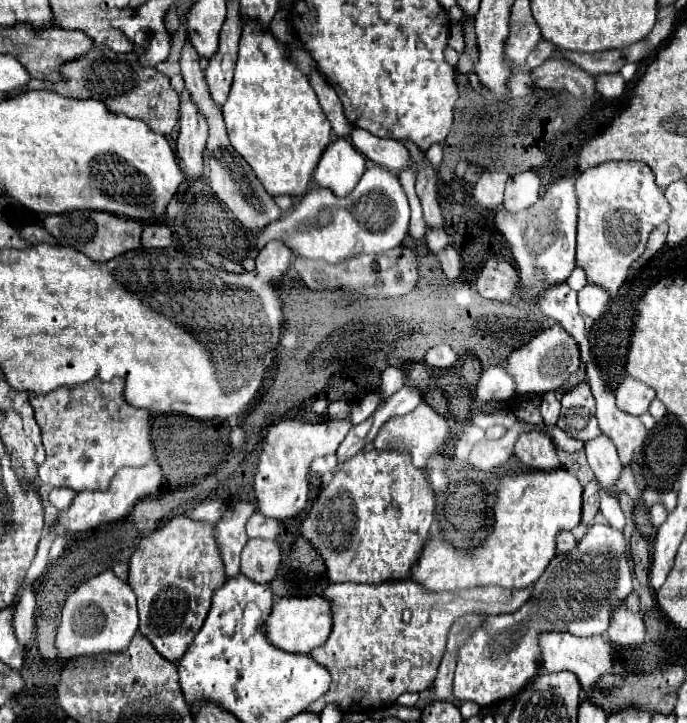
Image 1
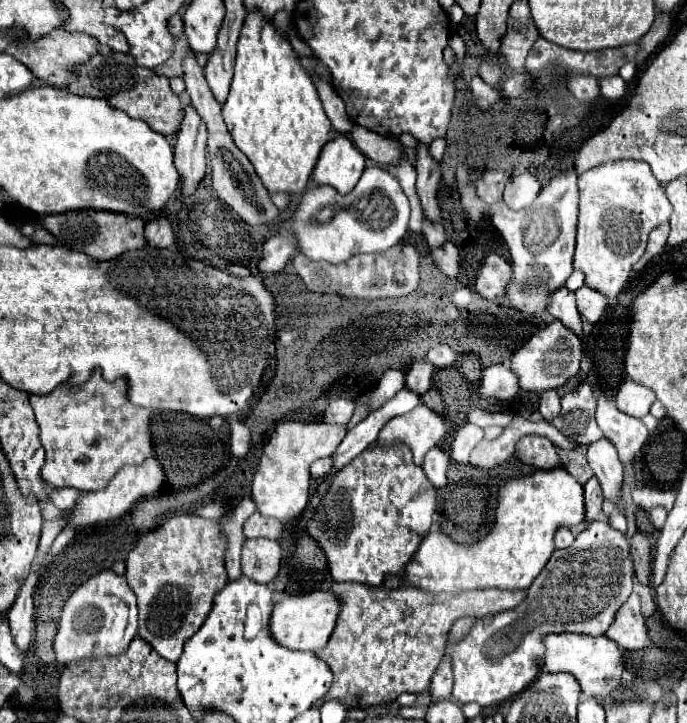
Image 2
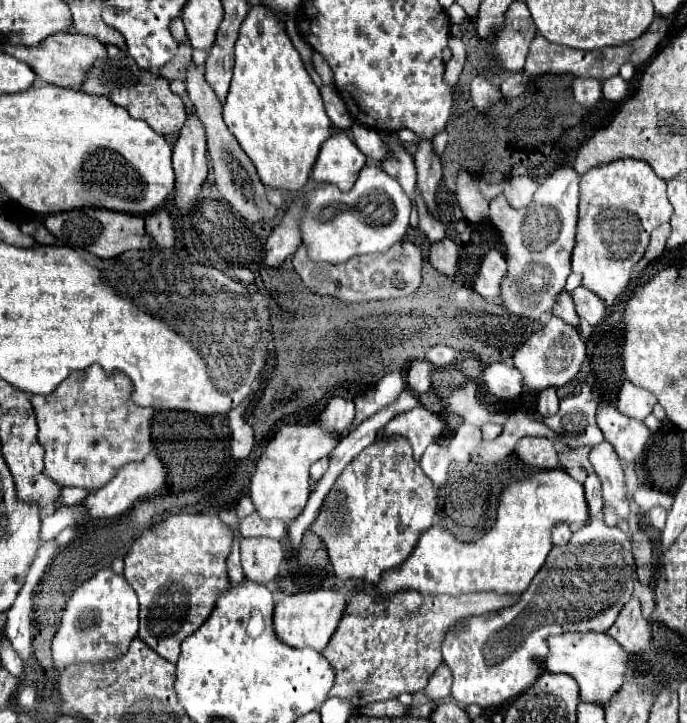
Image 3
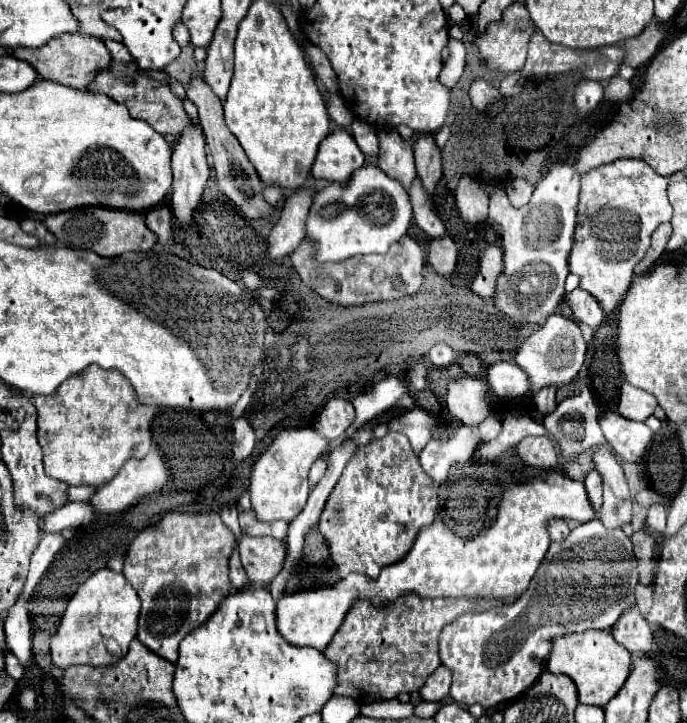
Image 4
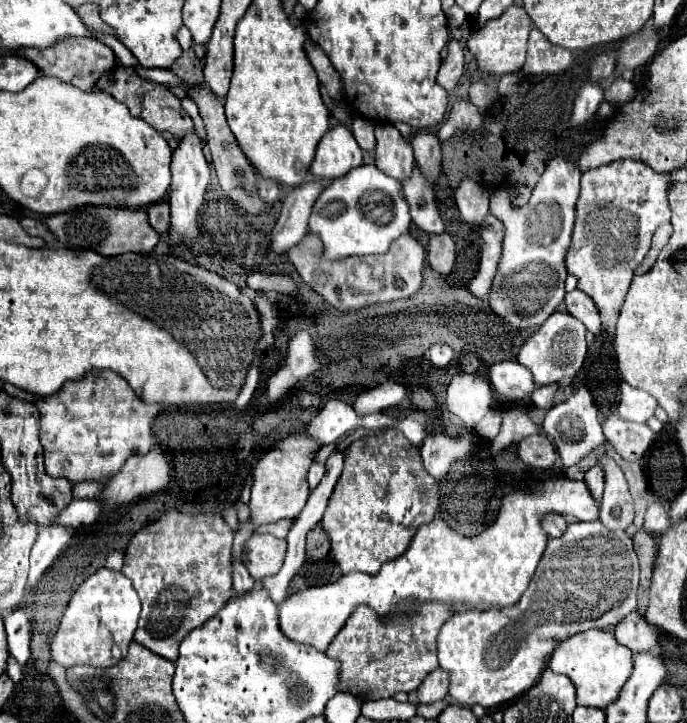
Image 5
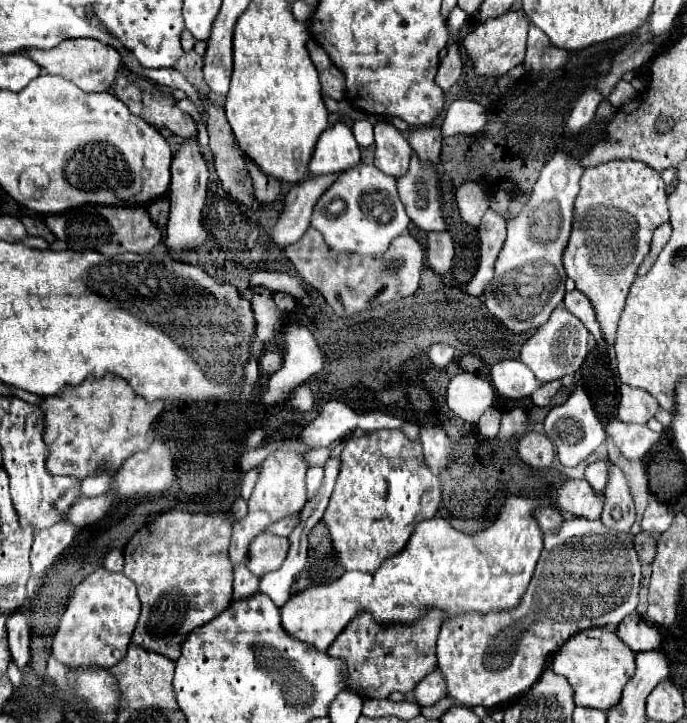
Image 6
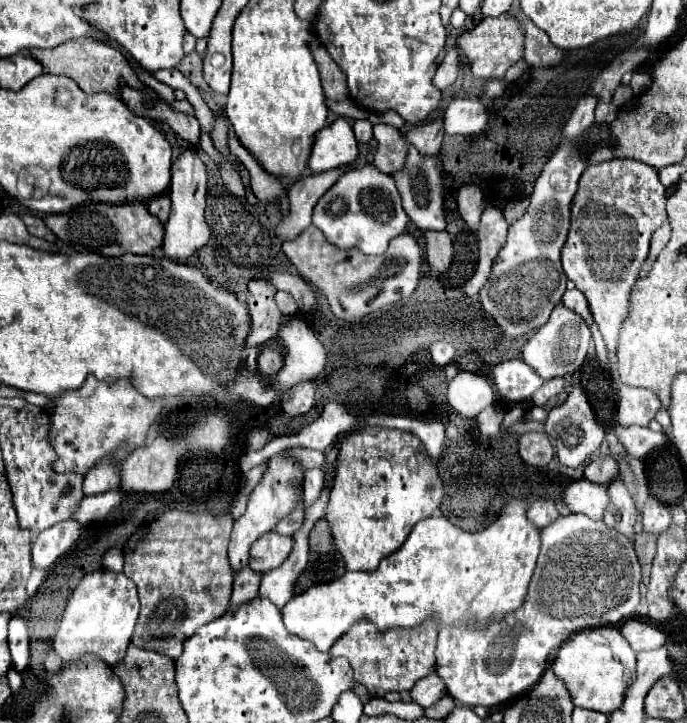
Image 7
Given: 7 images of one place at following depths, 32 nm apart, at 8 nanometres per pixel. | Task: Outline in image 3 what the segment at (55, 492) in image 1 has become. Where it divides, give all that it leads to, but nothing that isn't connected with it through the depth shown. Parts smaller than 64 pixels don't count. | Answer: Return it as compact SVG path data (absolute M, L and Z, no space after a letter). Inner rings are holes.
M62 488L58 496L58 506L76 506L76 504L80 504L78 488Z

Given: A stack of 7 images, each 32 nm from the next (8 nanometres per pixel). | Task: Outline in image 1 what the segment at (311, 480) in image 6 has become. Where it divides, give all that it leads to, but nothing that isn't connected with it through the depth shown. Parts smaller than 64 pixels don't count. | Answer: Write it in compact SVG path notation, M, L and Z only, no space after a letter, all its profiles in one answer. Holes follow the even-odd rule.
M328 454L328 456L320 456L312 462L312 470L316 474L332 474L338 468L338 458L336 454Z

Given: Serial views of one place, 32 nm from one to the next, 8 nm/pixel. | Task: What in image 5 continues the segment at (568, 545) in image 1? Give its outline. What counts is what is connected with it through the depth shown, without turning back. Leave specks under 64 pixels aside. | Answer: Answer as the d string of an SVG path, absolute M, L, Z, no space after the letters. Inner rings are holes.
M546 516L544 518L544 530L552 538L560 538L566 530L566 520L562 516Z

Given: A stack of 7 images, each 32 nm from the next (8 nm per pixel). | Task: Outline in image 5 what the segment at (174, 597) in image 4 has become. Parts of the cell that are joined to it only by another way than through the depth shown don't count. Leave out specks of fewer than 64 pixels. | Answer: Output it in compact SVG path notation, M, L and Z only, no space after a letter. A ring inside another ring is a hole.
M178 510L166 512L160 520L142 528L132 538L132 542L126 548L122 574L132 580L132 586L136 588L142 600L140 622L134 634L134 640L138 644L176 662L180 640L188 632L192 632L192 628L198 628L200 624L210 620L224 606L224 600L228 600L234 594L232 592L232 540L234 540L234 532L222 520L220 514L184 514Z

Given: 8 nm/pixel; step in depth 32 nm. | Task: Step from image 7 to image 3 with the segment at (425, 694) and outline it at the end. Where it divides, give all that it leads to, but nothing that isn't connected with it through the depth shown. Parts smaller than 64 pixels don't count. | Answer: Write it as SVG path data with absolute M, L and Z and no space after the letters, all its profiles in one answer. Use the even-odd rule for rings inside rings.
M442 662L438 666L438 670L432 674L428 686L426 686L426 694L432 698L432 700L442 700L442 698L448 698L450 696L450 688L452 688L452 672L448 668L446 662Z

